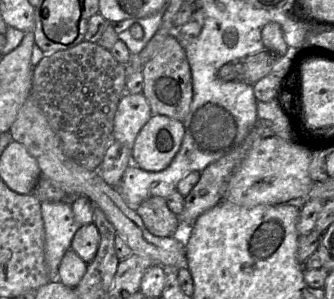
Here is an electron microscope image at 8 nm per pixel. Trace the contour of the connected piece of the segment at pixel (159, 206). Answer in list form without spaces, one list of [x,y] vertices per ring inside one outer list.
[[[152,197],[138,207],[136,212],[144,226],[154,236],[164,238],[180,234],[180,218],[170,211],[163,197]]]

